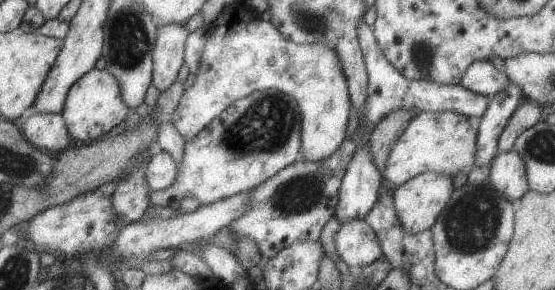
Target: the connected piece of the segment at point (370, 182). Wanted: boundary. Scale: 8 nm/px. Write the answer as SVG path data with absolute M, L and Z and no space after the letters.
M361 141L361 145L355 149L341 178L333 213L339 223L365 219L377 201L377 191L383 178L371 161L367 143L368 141Z

